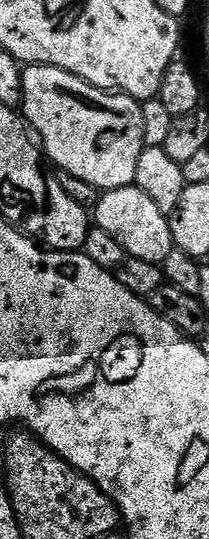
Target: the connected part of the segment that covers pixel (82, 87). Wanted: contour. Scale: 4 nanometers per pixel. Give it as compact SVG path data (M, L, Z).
M31 64L23 72L21 113L28 127L37 135L42 153L49 159L50 165L52 162L60 166L64 175L85 180L85 184L93 184L100 192L125 188L135 181L137 160L141 160L141 152L148 141L147 122L139 106L142 105L129 94L99 90L56 66Z

